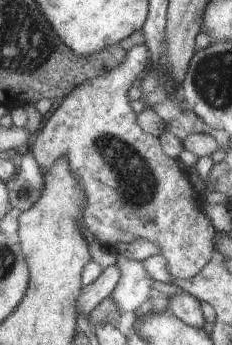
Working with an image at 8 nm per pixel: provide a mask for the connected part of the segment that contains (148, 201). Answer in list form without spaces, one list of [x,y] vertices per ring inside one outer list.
[[[145,44],[135,46],[128,50],[123,64],[103,76],[79,84],[35,134],[28,150],[32,152],[38,166],[45,170],[54,165],[58,155],[69,159],[71,171],[86,197],[82,220],[95,237],[113,249],[119,241],[132,249],[137,248],[143,237],[161,247],[161,254],[165,256],[172,278],[184,280],[197,275],[212,261],[215,229],[207,215],[203,215],[201,197],[197,195],[195,186],[189,183],[187,175],[181,171],[178,159],[171,159],[161,151],[159,139],[142,129],[137,121],[138,113],[131,108],[128,92],[136,77],[151,63],[149,54]]]

